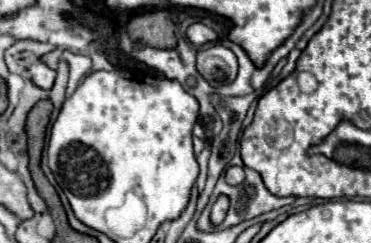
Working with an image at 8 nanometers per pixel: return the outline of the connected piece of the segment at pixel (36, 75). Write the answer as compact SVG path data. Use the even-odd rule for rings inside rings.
M34 61L30 67L28 67L28 75L32 79L34 85L38 85L40 89L52 89L54 85L54 79L56 79L56 71L52 71L46 63L42 61Z

